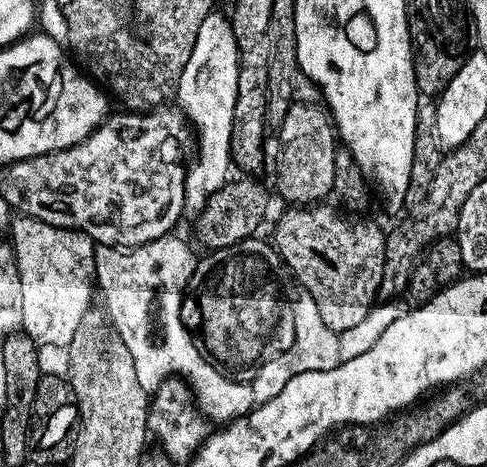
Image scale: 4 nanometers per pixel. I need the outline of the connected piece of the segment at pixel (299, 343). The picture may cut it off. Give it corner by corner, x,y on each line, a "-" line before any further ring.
299,290
297,294
298,299
291,298
288,303
294,318
294,344
284,353
272,357
272,361
260,365
254,378
249,380
251,397
255,404
272,401
272,397
276,397
276,393
280,393
280,389
284,389
284,385
288,385
288,381
292,381
292,377
300,373
336,369
342,362
339,332
328,329
328,325
324,325
320,317
320,309
316,309
316,301
312,301
312,293

